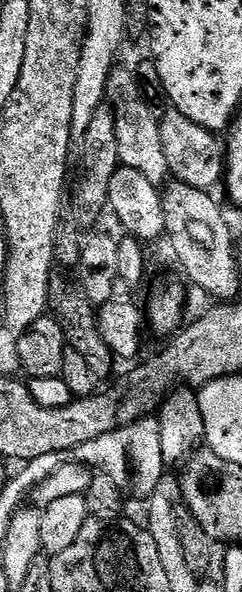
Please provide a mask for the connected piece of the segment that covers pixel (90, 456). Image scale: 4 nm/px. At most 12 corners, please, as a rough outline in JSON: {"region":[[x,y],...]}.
{"region":[[157,417],[80,445],[73,461],[150,498],[164,474]]}

